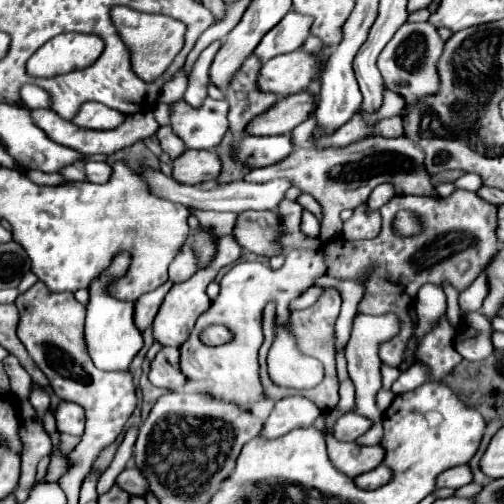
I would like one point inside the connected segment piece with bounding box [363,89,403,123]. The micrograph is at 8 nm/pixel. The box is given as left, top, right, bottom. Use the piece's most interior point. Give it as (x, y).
(393, 105)

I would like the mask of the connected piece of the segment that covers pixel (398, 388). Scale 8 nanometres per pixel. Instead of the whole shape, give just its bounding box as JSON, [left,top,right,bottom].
[391,363,427,395]

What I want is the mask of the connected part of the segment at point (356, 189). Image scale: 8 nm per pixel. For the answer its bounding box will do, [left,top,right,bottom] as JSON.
[245,137,439,241]

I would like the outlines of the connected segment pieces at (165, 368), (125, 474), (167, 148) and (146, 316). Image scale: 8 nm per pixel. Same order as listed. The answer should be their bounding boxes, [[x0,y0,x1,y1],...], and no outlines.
[[149,347,185,391],[115,465,147,497],[157,125,187,161],[135,281,173,331]]

